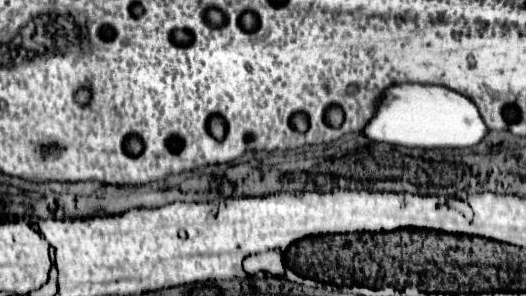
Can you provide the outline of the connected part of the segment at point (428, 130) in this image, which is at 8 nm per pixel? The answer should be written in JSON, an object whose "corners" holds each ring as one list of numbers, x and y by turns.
{"corners":[[396,84,380,98,380,106,364,134,374,142,408,148,470,148,486,136,488,128,476,104,444,86]]}

